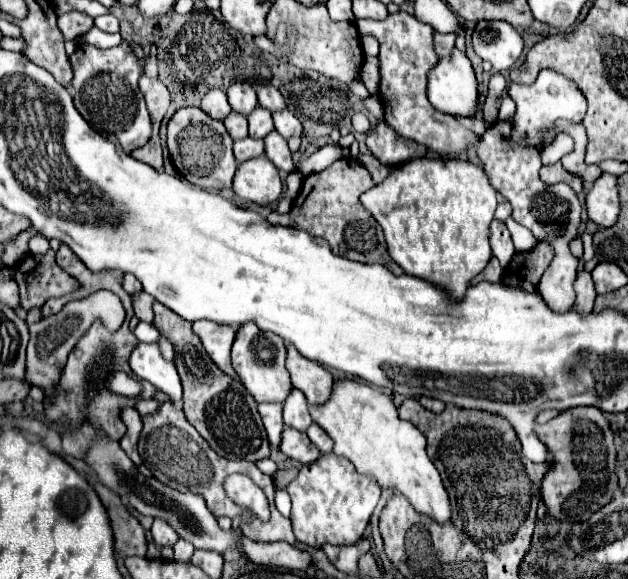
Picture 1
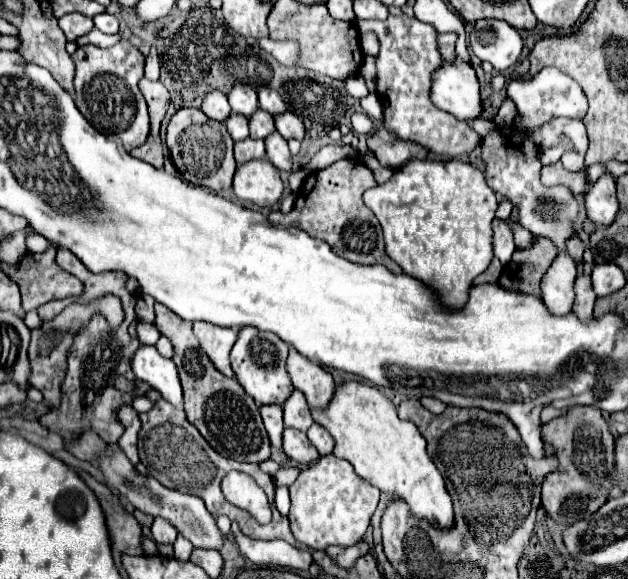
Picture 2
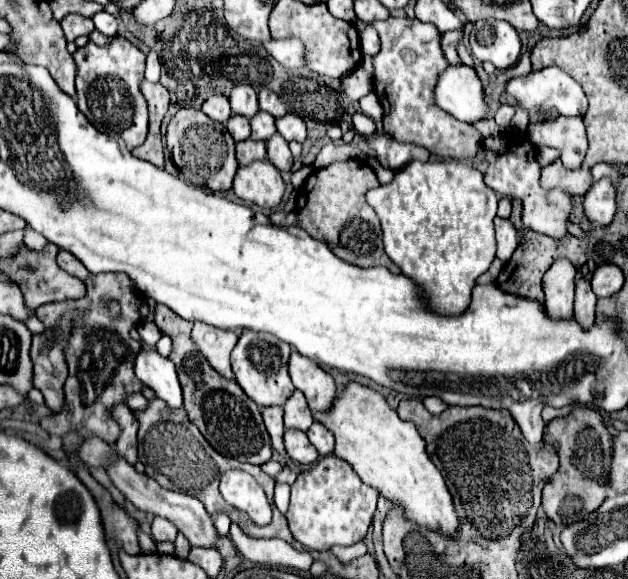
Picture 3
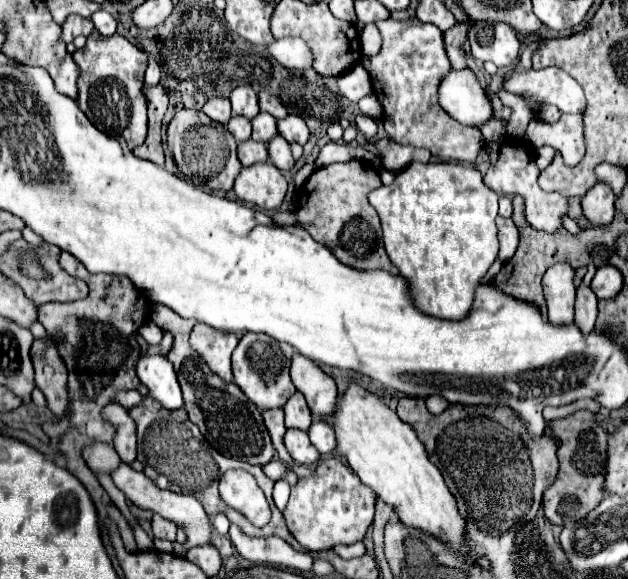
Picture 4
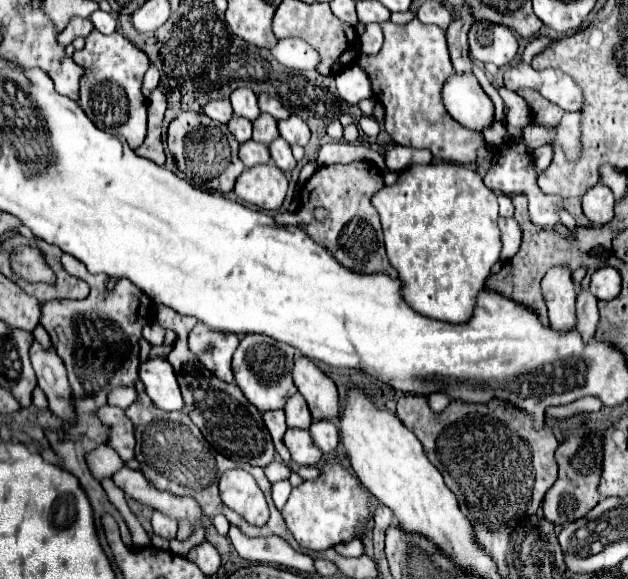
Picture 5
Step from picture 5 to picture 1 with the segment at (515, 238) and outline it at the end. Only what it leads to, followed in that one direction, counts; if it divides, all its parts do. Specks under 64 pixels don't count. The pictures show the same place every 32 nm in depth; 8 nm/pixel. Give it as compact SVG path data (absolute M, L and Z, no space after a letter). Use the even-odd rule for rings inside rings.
M492 220L492 226L490 226L490 244L492 244L494 256L500 260L502 268L506 268L508 262L512 260L512 256L516 254L516 250L514 250L510 232L508 232L508 228L506 228L504 222Z

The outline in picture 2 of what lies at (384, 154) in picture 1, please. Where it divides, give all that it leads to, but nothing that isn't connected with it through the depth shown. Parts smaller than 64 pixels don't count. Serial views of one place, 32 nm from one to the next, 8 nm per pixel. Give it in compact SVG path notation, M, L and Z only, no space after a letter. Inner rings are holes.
M380 128L368 136L368 148L374 152L374 156L378 158L378 162L382 166L394 168L394 170L402 168L412 158L420 158L420 160L428 158L428 150L424 146L420 146L420 150L418 150L418 146L414 142L398 140L386 128Z

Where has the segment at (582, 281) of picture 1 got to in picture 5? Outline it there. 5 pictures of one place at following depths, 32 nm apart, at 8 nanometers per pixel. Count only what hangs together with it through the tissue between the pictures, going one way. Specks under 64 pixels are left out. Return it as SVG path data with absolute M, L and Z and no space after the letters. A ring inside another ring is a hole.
M580 290L578 300L576 300L576 314L578 314L578 324L576 330L580 332L582 340L588 342L598 328L598 308L596 308L596 298L590 294L590 290Z

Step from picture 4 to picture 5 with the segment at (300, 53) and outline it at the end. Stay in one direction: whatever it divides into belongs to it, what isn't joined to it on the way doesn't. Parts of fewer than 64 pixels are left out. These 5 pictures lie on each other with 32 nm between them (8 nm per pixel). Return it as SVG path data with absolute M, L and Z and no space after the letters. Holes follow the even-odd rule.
M284 38L270 52L280 64L296 70L316 70L316 64L320 64L318 52L300 38Z

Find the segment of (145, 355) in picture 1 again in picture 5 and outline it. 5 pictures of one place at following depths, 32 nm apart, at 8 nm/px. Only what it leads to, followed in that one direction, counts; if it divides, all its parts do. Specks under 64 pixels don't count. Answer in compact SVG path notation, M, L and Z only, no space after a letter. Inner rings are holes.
M152 356L140 364L140 380L144 382L146 394L152 404L164 412L174 412L184 408L184 400L176 382L172 364L166 358Z

